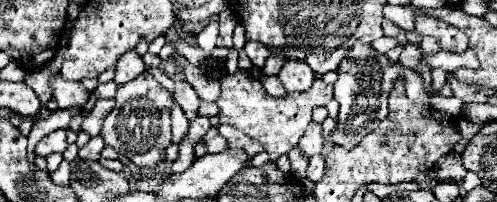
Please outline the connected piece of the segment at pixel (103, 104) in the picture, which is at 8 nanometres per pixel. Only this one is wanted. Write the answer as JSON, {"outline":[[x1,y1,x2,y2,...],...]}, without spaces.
{"outline":[[99,99,99,101,93,105,91,113,83,117,83,125,81,125,81,129,83,129,85,133,89,133,91,137,99,135,99,133,101,133,101,125,103,125,103,121,105,121,107,113,111,113,113,107,115,107,115,101,113,101,113,99]]}

